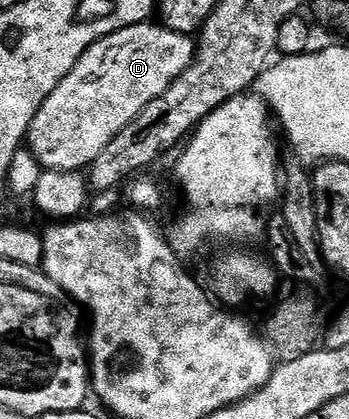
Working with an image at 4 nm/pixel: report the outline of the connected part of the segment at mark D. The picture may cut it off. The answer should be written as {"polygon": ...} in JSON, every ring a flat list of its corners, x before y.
{"polygon":[[151,21,139,22,137,26,127,26,118,32,114,32,110,36,106,36,102,40,98,40,92,45,89,50,82,55,78,60,78,64,74,69,67,74,62,80,62,84,58,84,58,88,54,88,54,92,48,99,45,100,42,108,38,112,38,116,32,121,32,126,28,129,28,136,26,139,27,145,30,147,31,152,35,155,37,162,40,163,44,170,79,170,81,172,87,171,91,167,93,160,98,156,102,156,102,152,106,148,106,144,110,144,114,140,114,136,118,136,118,132,122,132,129,124,138,117,138,115,151,104,154,100,158,100,170,88,172,84,184,72,192,67,193,62,196,60,198,53,198,46,193,39,186,34,180,34,177,30,172,30,166,25,157,24,152,26]]}

